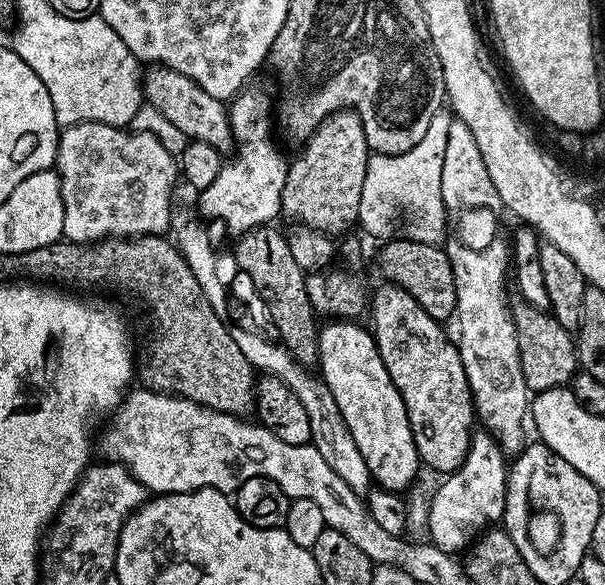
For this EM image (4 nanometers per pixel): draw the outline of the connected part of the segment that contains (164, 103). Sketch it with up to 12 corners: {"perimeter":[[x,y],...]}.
{"perimeter":[[170,68],[143,96],[185,138],[234,147],[226,101]]}

